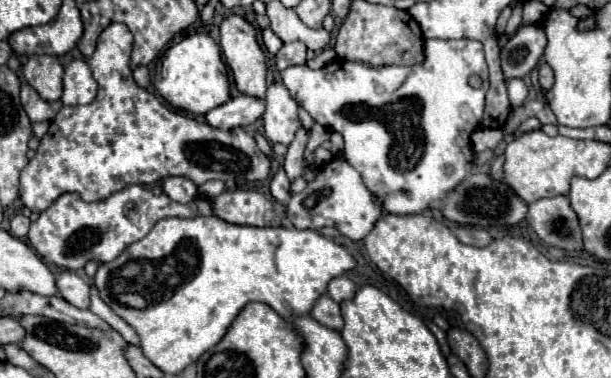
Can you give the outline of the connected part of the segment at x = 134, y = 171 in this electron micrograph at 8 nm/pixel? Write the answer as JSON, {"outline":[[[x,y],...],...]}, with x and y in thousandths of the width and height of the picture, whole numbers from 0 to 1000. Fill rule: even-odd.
{"outline":[[[182,58],[159,101],[155,143],[142,159],[152,206],[162,222],[159,259],[142,280],[103,280],[97,302],[83,317],[80,349],[64,370],[64,392],[47,434],[31,466],[31,524],[38,545],[54,561],[77,556],[100,513],[123,508],[139,534],[159,534],[198,503],[211,487],[250,487],[273,466],[303,466],[319,481],[319,492],[336,487],[345,471],[332,471],[336,455],[381,455],[398,460],[401,476],[434,476],[440,466],[444,434],[437,413],[421,392],[414,360],[398,339],[381,339],[375,349],[355,344],[339,323],[322,323],[296,296],[273,291],[250,249],[227,233],[218,212],[211,153],[218,132],[218,90],[198,58]]]}

